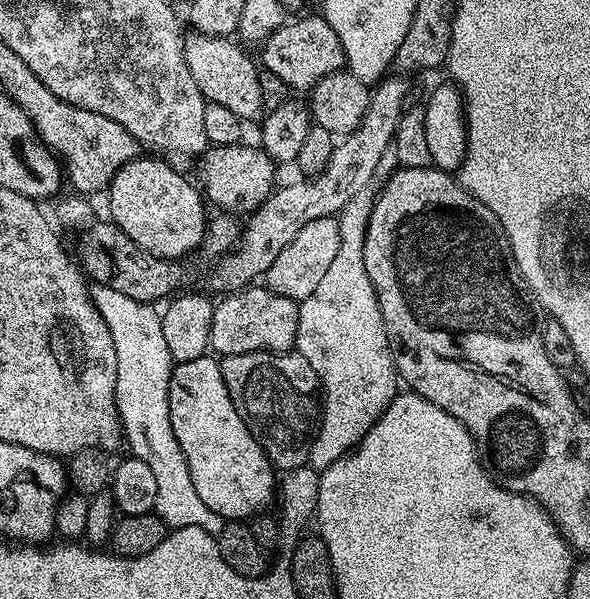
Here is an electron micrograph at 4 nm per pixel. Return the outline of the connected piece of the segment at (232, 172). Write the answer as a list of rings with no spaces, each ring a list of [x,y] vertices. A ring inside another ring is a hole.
[[[247,142],[221,146],[216,144],[208,147],[202,156],[198,157],[199,180],[201,191],[212,205],[216,204],[223,214],[250,214],[269,199],[276,187],[276,161],[272,160],[262,147],[250,148]]]

